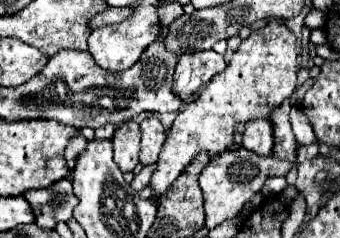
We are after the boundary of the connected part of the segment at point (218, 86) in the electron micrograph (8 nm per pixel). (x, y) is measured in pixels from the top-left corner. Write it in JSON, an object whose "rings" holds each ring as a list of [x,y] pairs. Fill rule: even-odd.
{"rings":[[[268,21],[266,27],[244,39],[240,49],[232,55],[228,67],[212,77],[206,89],[200,91],[198,99],[190,101],[186,109],[176,115],[160,151],[156,171],[150,179],[150,187],[154,191],[152,201],[158,201],[158,197],[176,181],[196,153],[208,151],[210,155],[220,155],[234,145],[236,127],[240,123],[268,119],[270,113],[294,93],[296,71],[296,37],[288,31],[284,21]]]}

